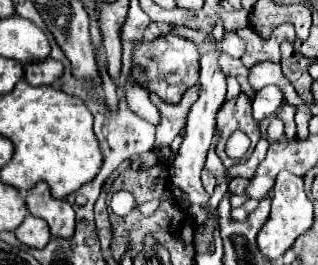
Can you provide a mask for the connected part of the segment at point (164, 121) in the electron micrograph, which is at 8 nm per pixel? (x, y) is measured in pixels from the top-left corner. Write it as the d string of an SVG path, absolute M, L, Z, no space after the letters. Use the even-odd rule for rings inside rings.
M193 86L189 88L185 94L183 94L183 100L173 106L173 104L165 104L163 100L157 98L157 94L149 94L153 104L159 108L161 112L161 120L157 124L157 140L155 140L155 148L163 148L163 146L169 146L173 142L173 138L181 132L183 128L183 122L185 122L185 116L193 104L193 100L197 100L197 92L199 88Z

